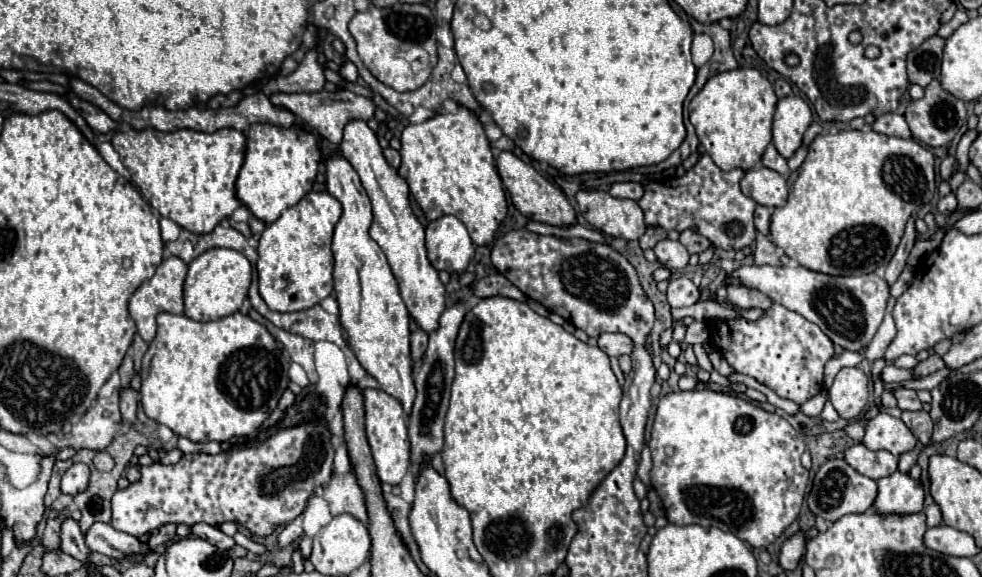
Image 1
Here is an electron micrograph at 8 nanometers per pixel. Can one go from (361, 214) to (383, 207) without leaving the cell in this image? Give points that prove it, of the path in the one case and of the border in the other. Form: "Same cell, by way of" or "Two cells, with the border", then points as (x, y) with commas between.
Two cells, with the border (339, 150), (354, 166), (370, 198), (374, 214), (370, 235), (384, 252), (399, 286)

